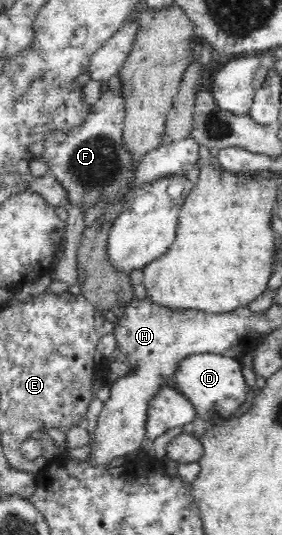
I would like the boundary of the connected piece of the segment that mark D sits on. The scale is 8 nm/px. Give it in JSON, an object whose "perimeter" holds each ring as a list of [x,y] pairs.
{"perimeter":[[[220,354],[190,355],[186,357],[174,379],[174,388],[186,394],[198,410],[198,417],[207,419],[230,419],[248,397],[248,383],[240,361]]]}

